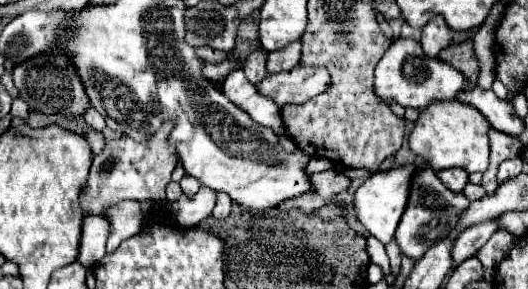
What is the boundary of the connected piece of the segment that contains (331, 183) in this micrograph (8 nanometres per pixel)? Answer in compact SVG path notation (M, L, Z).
M322 171L322 173L312 175L312 185L316 187L318 195L322 195L322 197L330 197L334 193L348 191L350 183L352 181L346 175L338 175L334 171Z

